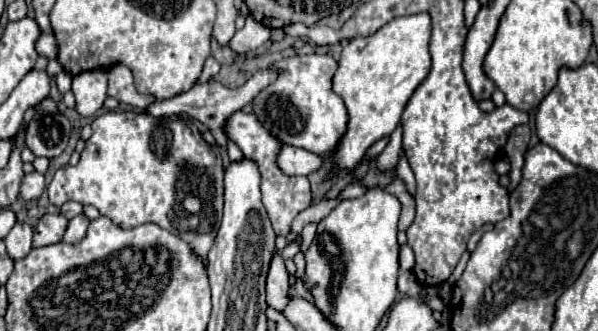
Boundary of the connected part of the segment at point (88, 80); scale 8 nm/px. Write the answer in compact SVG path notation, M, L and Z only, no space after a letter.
M95 69L95 71L79 73L73 79L71 89L77 99L77 111L83 117L89 117L103 107L103 101L107 97L107 71Z

